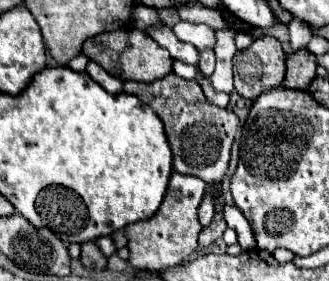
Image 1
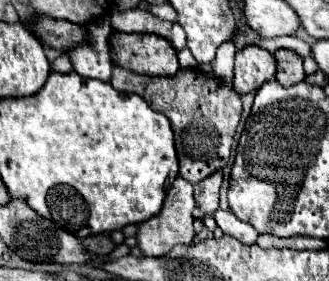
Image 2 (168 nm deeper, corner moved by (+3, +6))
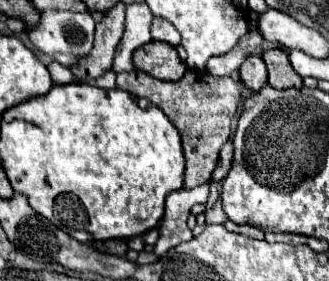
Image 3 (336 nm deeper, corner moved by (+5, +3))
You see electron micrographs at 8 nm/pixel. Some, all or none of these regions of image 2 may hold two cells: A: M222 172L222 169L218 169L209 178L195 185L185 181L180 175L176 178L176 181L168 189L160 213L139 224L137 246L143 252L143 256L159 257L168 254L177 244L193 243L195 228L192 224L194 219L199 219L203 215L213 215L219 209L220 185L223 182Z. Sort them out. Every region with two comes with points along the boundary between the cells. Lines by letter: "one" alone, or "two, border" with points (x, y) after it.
A: two, border (194, 185), (192, 194), (196, 205), (192, 211), (194, 218)

